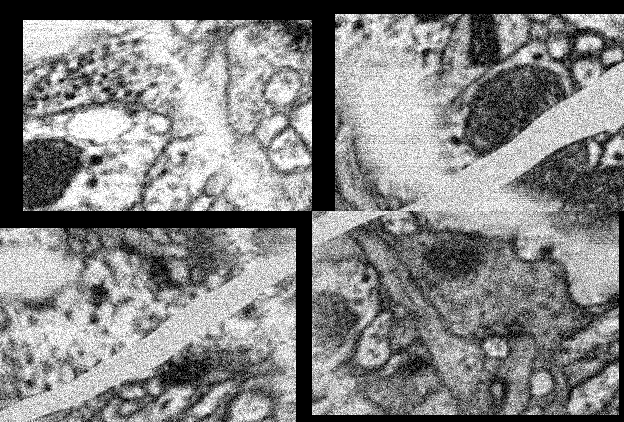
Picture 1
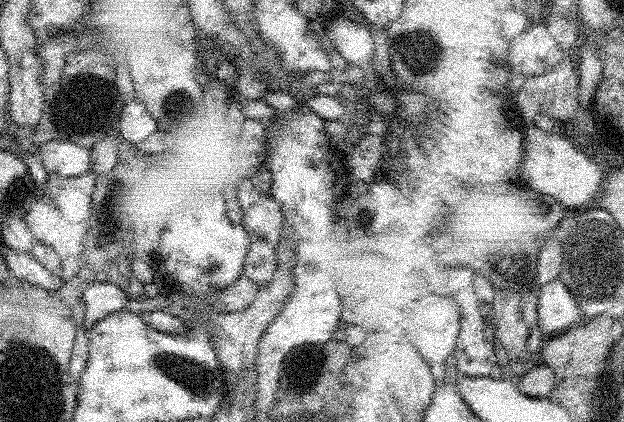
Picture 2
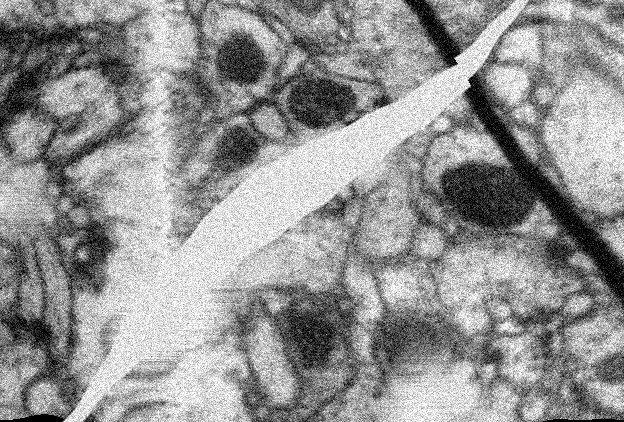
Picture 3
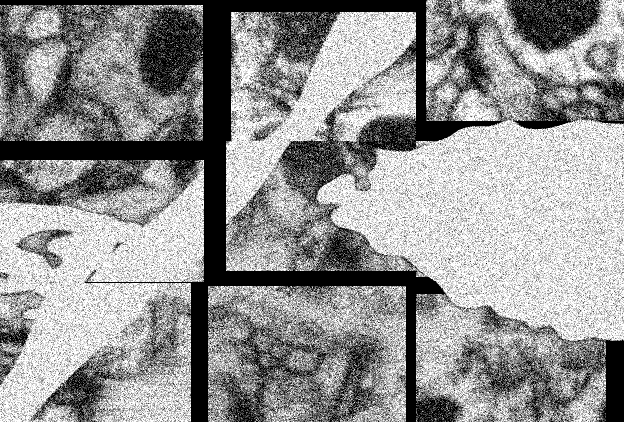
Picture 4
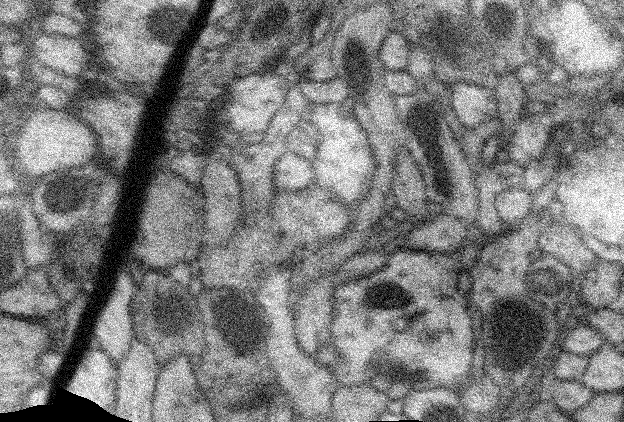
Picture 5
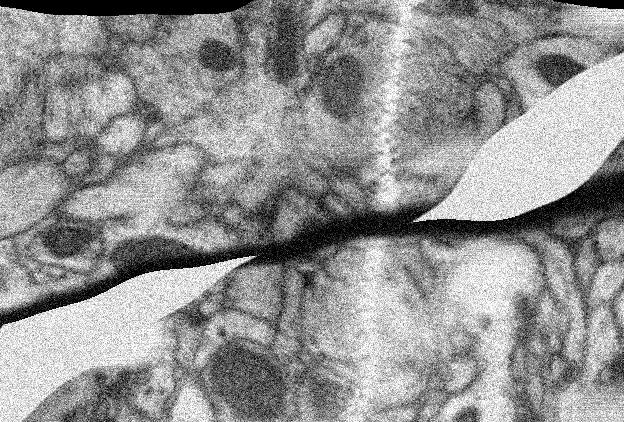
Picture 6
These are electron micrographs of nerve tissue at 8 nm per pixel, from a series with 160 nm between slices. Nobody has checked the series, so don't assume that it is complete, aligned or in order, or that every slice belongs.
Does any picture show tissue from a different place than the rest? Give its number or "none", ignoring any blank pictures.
1

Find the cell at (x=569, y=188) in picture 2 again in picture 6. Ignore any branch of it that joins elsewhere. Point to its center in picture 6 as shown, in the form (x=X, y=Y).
(x=95, y=202)

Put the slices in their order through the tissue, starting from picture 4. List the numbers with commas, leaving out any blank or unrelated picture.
4, 3, 6, 5, 2

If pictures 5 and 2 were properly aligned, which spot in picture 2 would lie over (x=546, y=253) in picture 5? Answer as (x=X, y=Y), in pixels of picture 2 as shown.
(x=9, y=302)

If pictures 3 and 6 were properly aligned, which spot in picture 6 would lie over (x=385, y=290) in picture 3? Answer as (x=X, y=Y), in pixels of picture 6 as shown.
(x=263, y=344)

